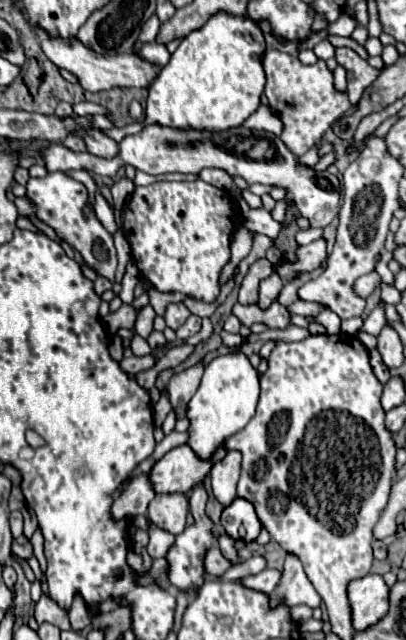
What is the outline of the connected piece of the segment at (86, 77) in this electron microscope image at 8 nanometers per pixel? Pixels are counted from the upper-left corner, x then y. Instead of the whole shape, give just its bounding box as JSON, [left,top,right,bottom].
[36,29,160,91]

